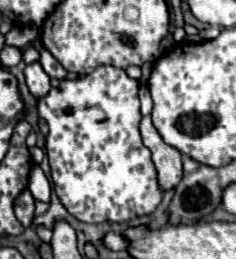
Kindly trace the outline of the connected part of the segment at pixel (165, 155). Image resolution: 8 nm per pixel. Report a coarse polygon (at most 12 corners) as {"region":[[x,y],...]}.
{"region":[[141,120],[143,144],[153,154],[159,188],[173,190],[183,176],[181,152]]}

